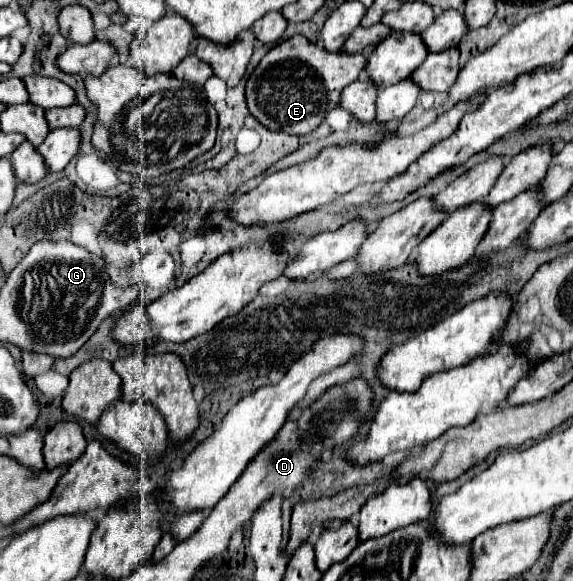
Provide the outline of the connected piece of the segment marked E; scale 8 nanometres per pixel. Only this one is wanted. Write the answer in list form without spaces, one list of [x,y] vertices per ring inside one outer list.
[[[293,35],[277,43],[251,73],[245,87],[247,107],[271,131],[307,135],[323,123],[327,111],[337,107],[339,93],[359,77],[365,63],[363,55],[323,51],[323,45],[311,43],[305,35]]]

